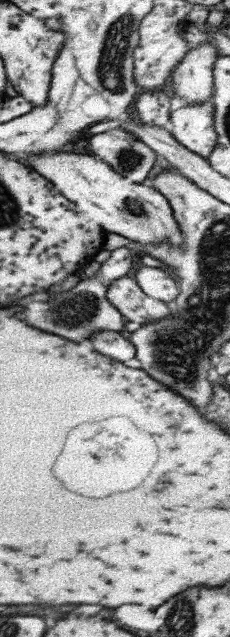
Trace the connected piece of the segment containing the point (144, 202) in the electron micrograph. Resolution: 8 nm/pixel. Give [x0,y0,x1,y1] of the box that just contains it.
[28,152,179,244]

